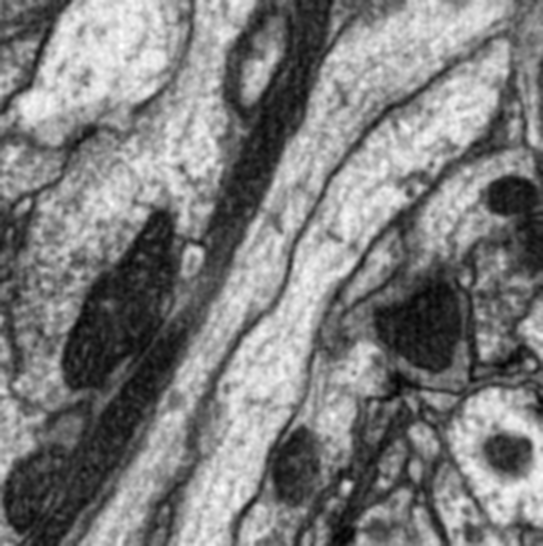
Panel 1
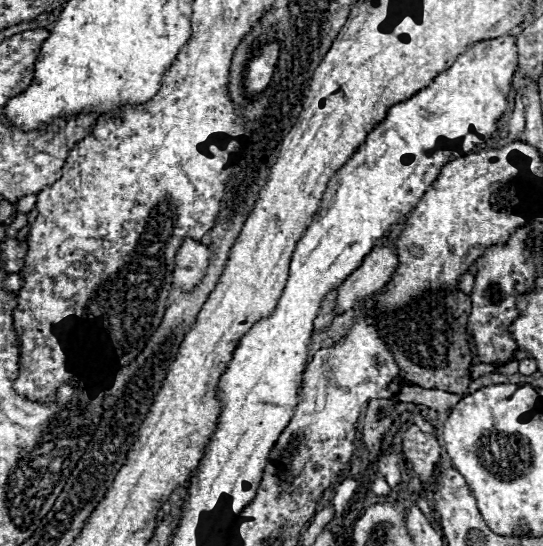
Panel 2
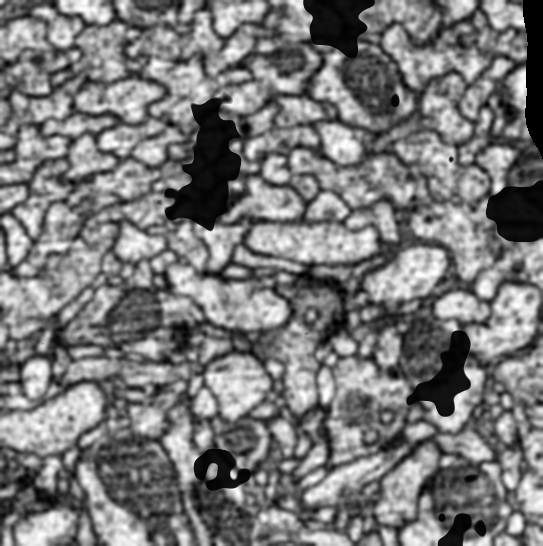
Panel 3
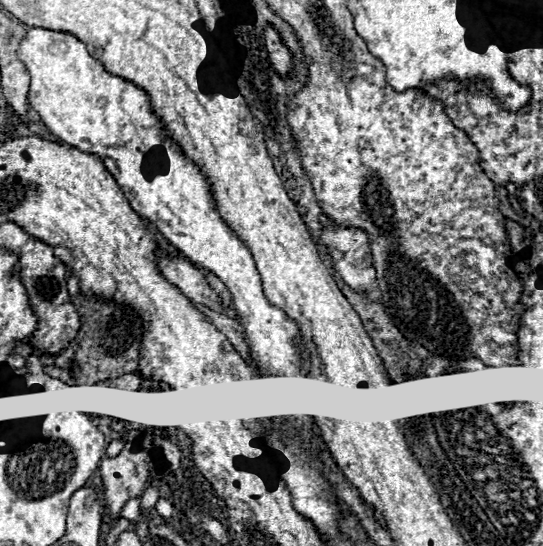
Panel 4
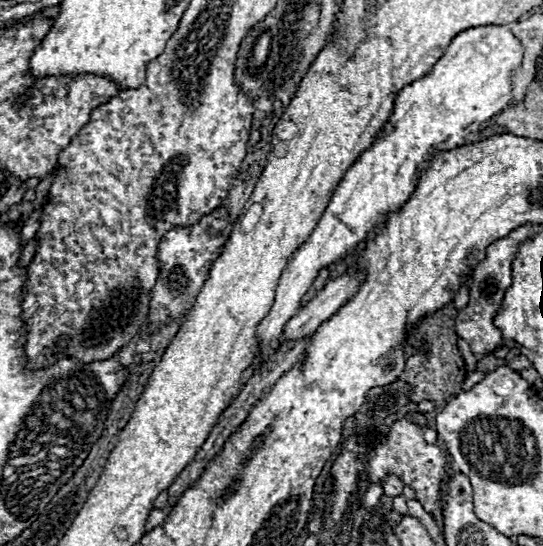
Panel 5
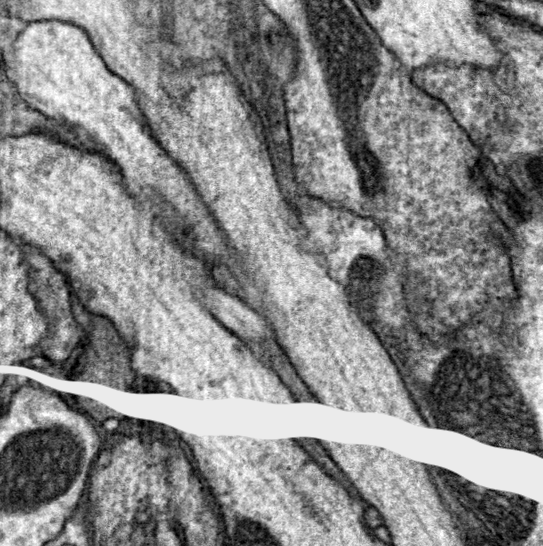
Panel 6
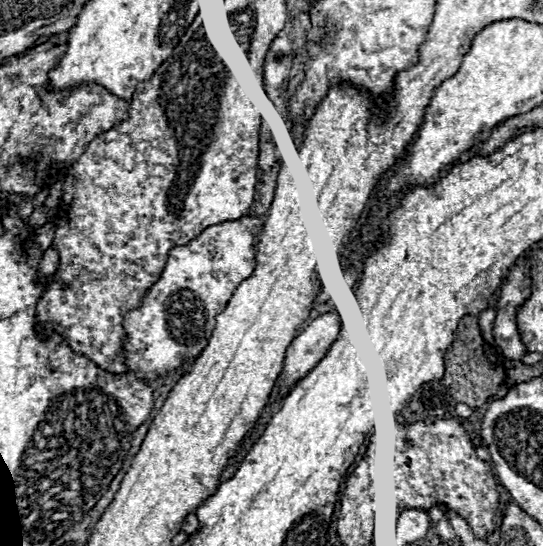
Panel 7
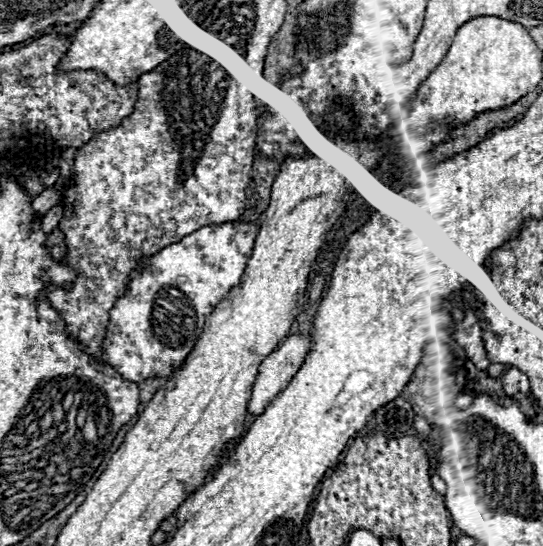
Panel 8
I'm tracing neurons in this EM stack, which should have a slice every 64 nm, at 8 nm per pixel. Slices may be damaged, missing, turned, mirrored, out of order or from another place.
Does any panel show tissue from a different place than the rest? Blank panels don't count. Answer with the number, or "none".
3

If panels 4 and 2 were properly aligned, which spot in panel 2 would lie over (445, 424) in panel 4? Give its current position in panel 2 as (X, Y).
(99, 408)

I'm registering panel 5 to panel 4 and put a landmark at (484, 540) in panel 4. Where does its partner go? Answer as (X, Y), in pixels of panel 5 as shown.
(57, 519)

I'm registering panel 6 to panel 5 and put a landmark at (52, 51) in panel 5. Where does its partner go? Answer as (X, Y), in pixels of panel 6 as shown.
(485, 47)

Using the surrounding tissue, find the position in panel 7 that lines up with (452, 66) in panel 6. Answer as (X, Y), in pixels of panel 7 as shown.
(85, 99)

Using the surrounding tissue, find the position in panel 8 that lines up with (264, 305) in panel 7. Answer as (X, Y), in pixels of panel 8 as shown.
(248, 311)

